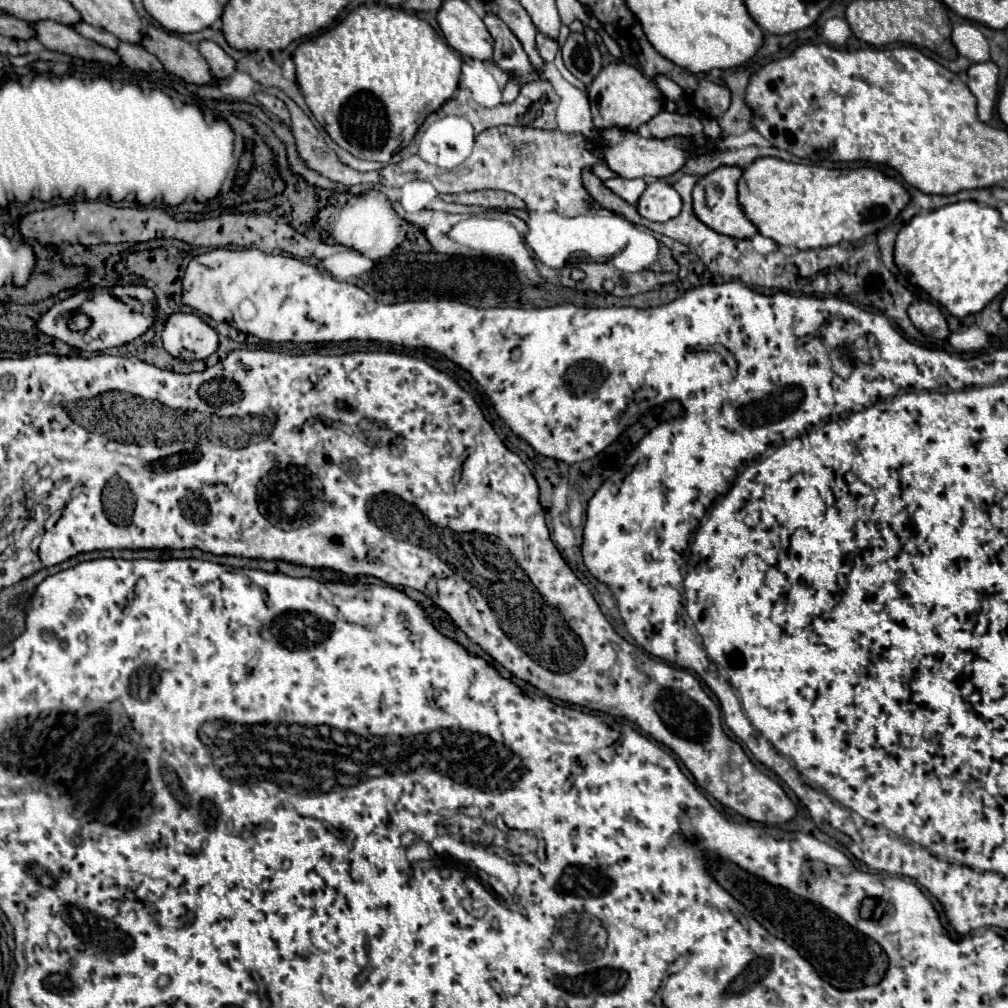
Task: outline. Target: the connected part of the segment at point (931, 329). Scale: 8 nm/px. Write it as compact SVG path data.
M916 300L914 304L910 304L908 308L908 316L912 320L912 324L924 332L926 336L934 336L940 340L946 340L950 330L948 330L948 322L942 314L942 310L926 300Z

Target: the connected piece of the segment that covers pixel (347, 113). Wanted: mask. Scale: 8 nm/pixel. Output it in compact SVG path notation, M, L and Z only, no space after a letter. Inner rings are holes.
M380 4L370 8L358 6L338 26L302 42L294 52L296 80L310 112L330 132L330 138L356 158L388 164L396 152L410 144L426 116L450 100L458 88L460 54L426 20L416 15L402 8L382 8Z

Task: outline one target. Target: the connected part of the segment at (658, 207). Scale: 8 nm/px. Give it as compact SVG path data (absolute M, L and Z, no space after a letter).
M660 180L648 182L644 194L638 200L638 212L640 216L654 220L654 222L668 222L676 218L682 210L682 198L680 194Z

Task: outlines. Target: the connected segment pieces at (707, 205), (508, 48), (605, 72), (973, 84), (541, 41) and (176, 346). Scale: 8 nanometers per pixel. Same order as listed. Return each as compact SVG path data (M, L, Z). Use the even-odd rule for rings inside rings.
M720 166L714 172L706 174L704 178L698 180L698 184L694 186L694 214L698 216L698 220L702 220L706 226L710 226L714 232L732 236L732 238L750 238L754 234L758 234L758 228L746 218L746 214L742 212L736 196L738 196L738 180L742 176L742 170L738 166Z
M484 14L484 24L494 40L494 52L492 52L492 62L506 74L520 74L528 72L534 66L530 64L528 54L524 52L520 40L514 36L514 32L508 28L504 20L500 20L494 14Z
M610 62L588 86L592 120L598 130L620 128L634 132L640 124L646 124L654 114L662 110L662 94L654 88L654 82L644 78L640 70L624 62Z
M990 60L972 64L966 70L966 86L978 100L978 118L982 122L988 122L994 114L998 94L998 66Z
M536 34L536 48L540 52L540 56L544 58L544 62L554 62L554 56L558 52L558 42L550 40L548 36Z
M178 312L166 320L162 344L180 360L206 360L218 348L218 334L196 314Z

